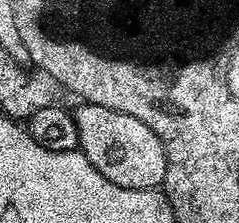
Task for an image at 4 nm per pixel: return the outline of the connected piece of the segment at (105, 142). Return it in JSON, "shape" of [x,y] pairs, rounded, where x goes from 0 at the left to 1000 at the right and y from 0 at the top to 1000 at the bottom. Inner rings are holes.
{"shape":[[[331,462],[305,489],[318,583],[326,587],[326,664],[452,798],[452,816],[485,816],[485,834],[519,834],[552,852],[607,843],[674,848],[695,816],[695,677],[669,619],[586,529],[552,529],[552,511],[502,511],[485,493],[452,493],[452,475]]]}

